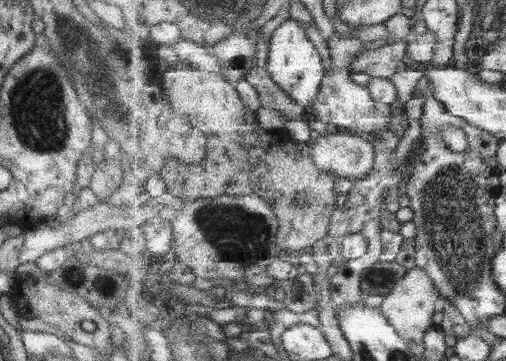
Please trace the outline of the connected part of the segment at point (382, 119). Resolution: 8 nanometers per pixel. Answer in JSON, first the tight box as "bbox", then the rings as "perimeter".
{"bbox":[309,36,392,136],"perimeter":[[[347,36],[329,39],[329,47],[332,51],[332,70],[327,73],[320,86],[320,93],[316,101],[309,108],[317,119],[326,123],[329,128],[356,133],[363,136],[377,136],[386,131],[392,121],[392,110],[388,104],[376,101],[370,93],[369,87],[358,85],[350,80],[350,65],[356,61],[356,56],[363,50],[368,50],[372,43],[362,42],[360,39]]]}

